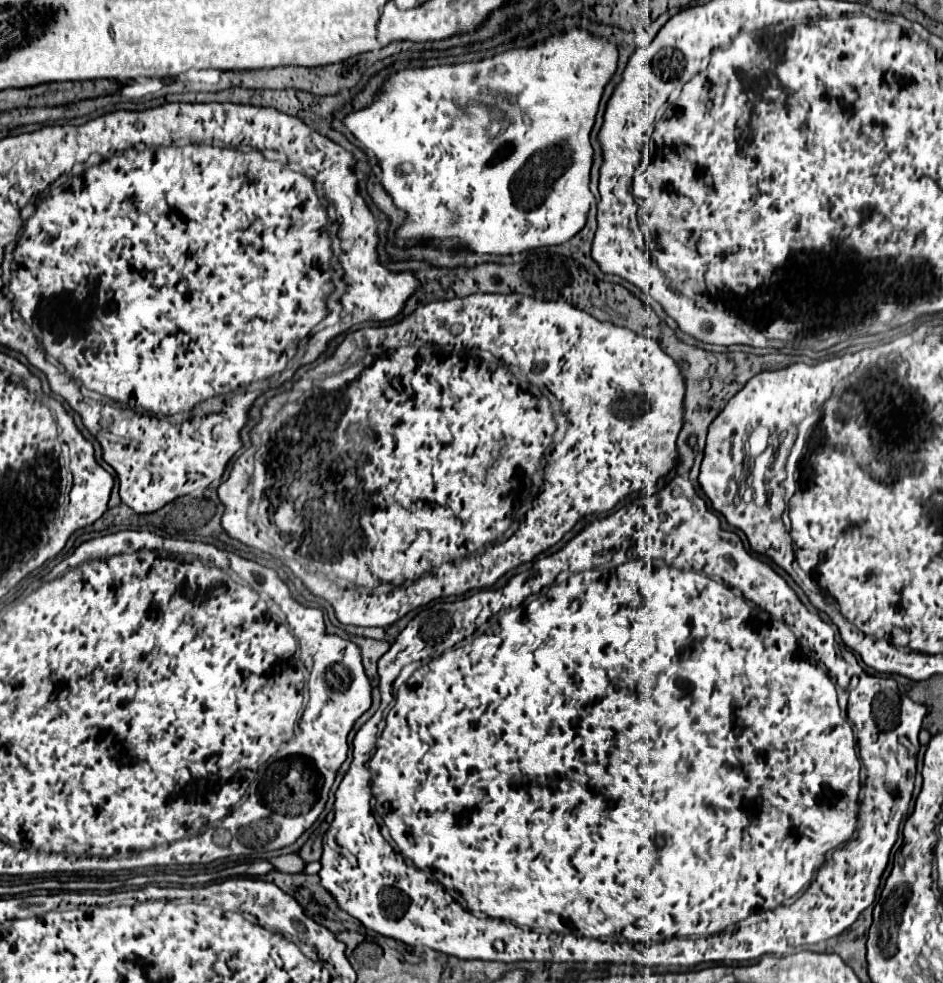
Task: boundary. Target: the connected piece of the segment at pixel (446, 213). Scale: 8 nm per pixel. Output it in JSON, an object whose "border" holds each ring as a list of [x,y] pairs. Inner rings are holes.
{"border":[[[567,31],[563,35],[551,37],[545,43],[533,47],[533,49],[511,49],[493,57],[479,62],[467,62],[454,65],[441,65],[427,67],[427,69],[405,69],[395,73],[387,83],[383,93],[377,97],[373,105],[367,109],[355,111],[345,119],[345,125],[351,129],[351,133],[369,149],[377,155],[379,165],[383,169],[381,175],[381,185],[387,189],[387,193],[393,197],[393,203],[403,209],[409,215],[409,223],[405,223],[397,231],[397,245],[413,245],[421,239],[431,239],[435,245],[441,247],[467,247],[477,253],[497,253],[497,255],[509,255],[509,253],[519,253],[535,247],[547,247],[547,245],[559,245],[569,241],[575,233],[579,233],[585,225],[585,217],[589,211],[589,205],[593,203],[593,195],[589,191],[589,171],[591,171],[591,161],[593,161],[593,149],[589,141],[589,133],[595,123],[595,113],[603,95],[605,85],[613,79],[617,71],[617,47],[605,39],[593,37],[587,31]],[[474,102],[479,105],[490,105],[489,108],[500,110],[503,117],[489,117],[491,125],[485,125],[481,119],[475,123],[475,129],[471,133],[467,130],[459,129],[459,111],[462,104]]]}

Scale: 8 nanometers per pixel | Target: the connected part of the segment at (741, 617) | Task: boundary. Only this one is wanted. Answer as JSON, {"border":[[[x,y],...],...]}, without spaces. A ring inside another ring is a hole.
{"border":[[[675,475],[675,477],[673,477],[673,479],[671,479],[671,481],[669,481],[669,483],[667,483],[667,485],[665,485],[665,487],[663,487],[663,489],[661,489],[661,491],[657,491],[657,493],[655,493],[655,495],[645,495],[645,497],[639,497],[639,501],[631,501],[631,503],[629,503],[629,505],[625,505],[625,507],[621,507],[621,509],[617,509],[617,511],[615,511],[615,513],[611,513],[611,515],[607,515],[607,517],[601,517],[601,519],[595,519],[595,521],[591,521],[591,523],[587,523],[587,525],[585,525],[585,527],[583,527],[583,529],[581,529],[581,531],[579,531],[579,533],[577,533],[577,535],[575,535],[575,537],[573,537],[573,539],[569,539],[569,541],[567,541],[567,543],[565,543],[565,545],[563,545],[563,549],[559,549],[559,551],[557,551],[557,553],[553,553],[553,555],[545,555],[545,557],[539,557],[539,559],[537,559],[537,561],[533,561],[533,565],[531,565],[531,569],[529,569],[529,571],[521,571],[521,573],[517,573],[517,575],[513,575],[513,577],[511,577],[511,579],[509,579],[509,581],[507,581],[507,583],[505,583],[505,585],[503,585],[503,587],[499,587],[499,589],[485,589],[485,591],[477,591],[477,593],[475,593],[475,595],[471,595],[471,597],[467,597],[467,599],[461,599],[461,601],[451,601],[451,603],[449,603],[449,601],[433,601],[433,603],[429,603],[429,605],[427,605],[427,607],[423,607],[423,609],[421,609],[421,611],[419,611],[419,613],[417,613],[417,615],[415,615],[415,617],[413,617],[413,619],[411,619],[411,621],[409,621],[409,623],[407,623],[407,627],[405,627],[405,629],[403,629],[403,631],[401,631],[401,633],[399,633],[399,637],[397,637],[397,639],[395,639],[395,643],[393,643],[393,645],[391,645],[391,649],[389,649],[389,651],[387,651],[387,653],[385,653],[385,655],[383,655],[383,657],[381,657],[381,659],[379,659],[379,661],[378,661],[378,664],[377,664],[377,666],[378,666],[378,675],[379,675],[379,690],[380,690],[380,693],[381,693],[381,707],[379,707],[379,708],[378,708],[378,709],[377,709],[377,711],[376,711],[376,713],[375,713],[375,714],[374,714],[374,716],[373,716],[373,717],[372,717],[372,718],[371,718],[371,719],[369,719],[369,720],[368,720],[368,721],[367,721],[367,722],[366,722],[366,723],[365,723],[365,724],[364,724],[364,725],[363,725],[363,726],[362,726],[362,728],[360,728],[360,729],[359,729],[359,731],[358,731],[358,732],[357,732],[357,734],[356,734],[356,736],[355,736],[355,738],[354,738],[354,741],[353,741],[353,746],[354,746],[354,751],[353,751],[353,760],[352,760],[352,762],[351,762],[351,764],[350,764],[350,767],[349,767],[349,769],[348,769],[348,771],[347,771],[347,775],[345,775],[345,777],[343,777],[343,779],[342,779],[342,781],[341,781],[341,785],[339,785],[339,787],[338,787],[338,789],[337,789],[337,791],[336,791],[336,793],[335,793],[335,798],[336,798],[336,799],[335,799],[335,802],[334,802],[334,807],[335,807],[335,810],[334,810],[334,819],[333,819],[333,823],[331,823],[331,827],[329,827],[329,829],[327,829],[327,833],[325,833],[325,843],[323,843],[323,857],[321,857],[321,863],[319,863],[319,861],[317,861],[317,863],[309,863],[309,865],[305,865],[305,869],[303,869],[303,873],[307,873],[307,875],[317,875],[317,873],[319,873],[319,877],[321,877],[321,885],[323,885],[323,889],[325,889],[325,891],[327,891],[327,893],[329,893],[329,895],[331,895],[331,897],[333,897],[333,899],[335,899],[335,903],[337,903],[337,907],[339,907],[339,909],[343,909],[343,911],[345,911],[345,913],[349,913],[349,915],[351,915],[351,917],[355,917],[355,919],[357,919],[357,921],[361,921],[361,923],[363,923],[363,927],[367,927],[367,929],[371,929],[371,931],[375,931],[375,933],[379,933],[379,935],[385,935],[385,937],[390,937],[390,938],[391,938],[391,939],[397,939],[397,941],[403,941],[403,943],[407,943],[407,945],[413,945],[413,947],[429,947],[429,949],[433,949],[433,951],[439,951],[439,953],[445,953],[445,955],[453,955],[453,957],[459,957],[459,959],[481,959],[481,961],[505,961],[505,963],[515,963],[515,961],[557,961],[557,963],[563,963],[563,961],[573,961],[573,963],[585,963],[585,961],[591,961],[591,963],[614,963],[614,964],[631,964],[631,965],[645,965],[645,967],[659,967],[659,965],[663,965],[663,967],[695,967],[695,965],[699,965],[699,963],[729,963],[729,961],[751,961],[751,959],[761,959],[761,957],[763,957],[763,955],[767,955],[767,953],[769,953],[769,955],[783,955],[783,957],[785,957],[785,955],[789,955],[789,953],[791,953],[791,951],[793,951],[793,949],[797,949],[797,947],[803,947],[803,945],[815,945],[815,943],[821,943],[821,941],[827,941],[827,939],[831,939],[831,937],[837,937],[837,935],[841,935],[841,933],[843,933],[843,931],[845,931],[845,929],[849,929],[849,927],[851,927],[851,925],[853,925],[853,923],[855,923],[855,921],[857,921],[857,917],[859,917],[859,915],[861,915],[861,913],[863,913],[863,911],[865,911],[865,909],[867,909],[867,907],[869,907],[869,905],[871,905],[871,903],[873,903],[873,901],[875,901],[875,893],[877,893],[877,887],[879,887],[879,881],[881,881],[881,875],[883,875],[883,871],[885,871],[885,867],[887,867],[887,863],[889,863],[889,853],[891,853],[891,847],[893,847],[893,845],[895,845],[895,841],[897,841],[897,835],[899,835],[899,825],[901,825],[901,819],[903,819],[903,815],[905,815],[905,813],[907,813],[907,809],[909,809],[909,803],[911,803],[911,793],[913,793],[913,783],[915,783],[915,761],[917,761],[917,751],[919,751],[919,741],[917,741],[917,735],[919,735],[919,733],[920,733],[920,731],[921,731],[921,723],[923,723],[923,717],[925,717],[925,713],[927,713],[927,709],[925,709],[925,705],[921,705],[921,703],[915,703],[915,701],[911,701],[911,699],[909,699],[909,697],[907,697],[907,695],[903,695],[903,693],[901,693],[901,691],[899,691],[899,689],[898,689],[898,686],[897,686],[897,683],[896,683],[896,681],[895,681],[895,680],[894,680],[894,679],[893,679],[893,678],[892,678],[892,677],[887,677],[887,676],[883,676],[883,677],[879,677],[879,676],[878,676],[878,677],[877,677],[877,676],[874,676],[874,675],[867,675],[867,673],[865,673],[865,671],[863,671],[863,667],[861,667],[861,665],[859,665],[859,663],[858,663],[858,662],[857,662],[857,659],[856,659],[856,658],[855,658],[855,655],[854,655],[854,654],[853,654],[853,652],[852,652],[852,651],[851,651],[851,650],[849,650],[849,649],[848,649],[848,648],[847,648],[847,647],[845,647],[845,645],[839,645],[839,644],[838,644],[838,643],[837,643],[837,641],[835,641],[835,634],[836,634],[836,629],[835,629],[835,627],[834,627],[834,626],[833,626],[833,625],[832,625],[832,624],[828,624],[828,623],[826,623],[826,622],[824,622],[824,621],[823,621],[823,620],[822,620],[822,619],[819,619],[819,615],[817,615],[817,613],[816,613],[816,612],[815,612],[815,611],[809,611],[809,609],[807,609],[807,607],[805,607],[805,605],[803,605],[803,603],[801,603],[801,601],[799,601],[799,597],[797,597],[797,593],[795,593],[795,591],[793,591],[793,589],[791,589],[791,587],[789,587],[789,585],[787,585],[787,581],[785,581],[785,579],[783,579],[783,577],[781,577],[781,575],[777,575],[777,573],[775,573],[775,571],[773,571],[773,569],[771,569],[771,565],[767,565],[767,563],[763,563],[763,561],[761,561],[761,559],[757,559],[757,557],[755,557],[755,555],[751,555],[751,553],[749,553],[749,551],[747,551],[747,549],[745,549],[745,547],[743,547],[743,543],[741,543],[741,539],[739,539],[739,535],[735,535],[735,533],[731,533],[731,531],[723,531],[723,529],[721,529],[721,521],[719,521],[719,517],[717,517],[717,515],[715,515],[715,513],[711,513],[711,511],[709,511],[709,509],[707,509],[707,503],[705,503],[705,501],[703,501],[703,499],[701,499],[701,497],[699,497],[699,495],[697,495],[697,491],[695,491],[695,487],[693,487],[693,483],[691,483],[691,481],[689,481],[689,477],[683,477],[683,475]],[[421,659],[431,659],[431,661],[429,661],[429,663],[425,663],[425,665],[421,665],[421,667],[419,667],[419,669],[417,669],[417,671],[415,671],[415,673],[413,673],[413,675],[411,675],[411,677],[409,677],[409,679],[407,679],[407,683],[405,683],[405,685],[401,685],[401,687],[399,687],[399,691],[397,691],[397,695],[395,695],[395,705],[393,705],[393,707],[391,707],[391,711],[389,711],[389,715],[387,715],[387,717],[385,717],[385,723],[387,723],[387,725],[385,725],[385,729],[383,729],[383,733],[381,733],[381,735],[379,735],[379,739],[377,739],[377,730],[378,730],[378,728],[377,728],[377,726],[378,726],[378,724],[379,724],[379,722],[380,722],[380,721],[381,721],[381,720],[383,720],[383,719],[384,719],[384,714],[383,714],[383,710],[386,710],[386,709],[387,709],[387,705],[389,705],[389,703],[391,703],[391,687],[393,687],[393,681],[395,681],[395,679],[397,679],[397,675],[399,675],[399,671],[401,671],[401,669],[403,669],[403,667],[405,667],[405,665],[407,665],[407,663],[411,663],[411,661],[421,661]],[[827,669],[831,669],[831,675],[833,675],[833,677],[835,677],[835,681],[837,681],[837,685],[839,685],[839,687],[843,687],[843,689],[847,689],[847,691],[849,691],[849,707],[847,707],[847,715],[849,715],[849,719],[851,719],[851,723],[853,723],[853,725],[855,725],[855,727],[857,727],[857,741],[859,741],[859,755],[858,755],[858,754],[857,754],[857,751],[856,751],[856,749],[855,749],[855,747],[856,747],[856,746],[857,746],[857,741],[856,741],[856,738],[855,738],[855,736],[854,736],[854,732],[853,732],[853,728],[852,728],[852,726],[851,726],[851,723],[849,723],[849,721],[847,721],[847,717],[846,717],[846,715],[843,715],[843,713],[842,713],[842,711],[841,711],[841,709],[840,709],[840,706],[839,706],[839,704],[838,704],[838,696],[837,696],[837,687],[836,687],[836,684],[835,684],[835,681],[833,681],[833,679],[831,679],[831,675],[829,675],[829,673],[827,673]],[[859,769],[861,769],[861,770],[862,770],[862,772],[863,772],[863,773],[864,773],[864,775],[866,775],[866,778],[863,778],[863,782],[862,782],[862,786],[861,786],[861,779],[859,779]],[[371,791],[373,791],[373,797],[375,797],[375,801],[377,801],[377,813],[379,813],[379,815],[381,815],[381,817],[383,817],[383,823],[385,823],[385,825],[387,825],[387,827],[389,827],[389,833],[391,833],[391,839],[393,839],[393,841],[395,841],[395,843],[397,843],[397,849],[399,849],[399,853],[395,853],[395,851],[393,851],[393,847],[391,847],[391,845],[389,845],[389,843],[387,843],[387,839],[383,839],[383,835],[381,835],[381,833],[379,833],[379,825],[377,825],[377,821],[375,821],[375,819],[373,819],[373,815],[371,815],[371,806],[370,806],[370,800],[371,800]],[[829,853],[833,853],[833,859],[831,859],[831,861],[827,861],[827,855],[829,855]],[[797,893],[801,893],[801,895],[799,895],[799,897],[797,897],[797,901],[795,901],[795,903],[791,903],[791,905],[787,905],[787,907],[785,907],[785,901],[787,901],[787,899],[791,899],[791,897],[795,897],[795,895],[797,895]],[[713,935],[721,935],[721,939],[723,939],[723,941],[709,941],[709,939],[711,939],[711,937],[713,937]],[[497,939],[501,939],[501,941],[503,941],[503,943],[505,943],[505,951],[503,951],[503,953],[499,953],[499,951],[497,951],[497,949],[495,949],[495,945],[493,945],[493,943],[495,943],[495,941],[497,941]]]}

